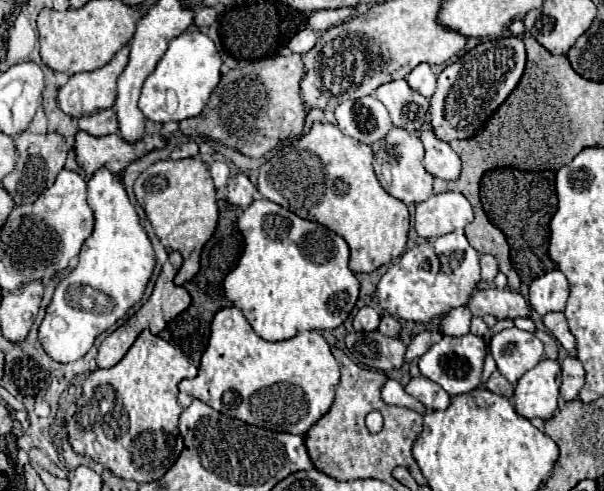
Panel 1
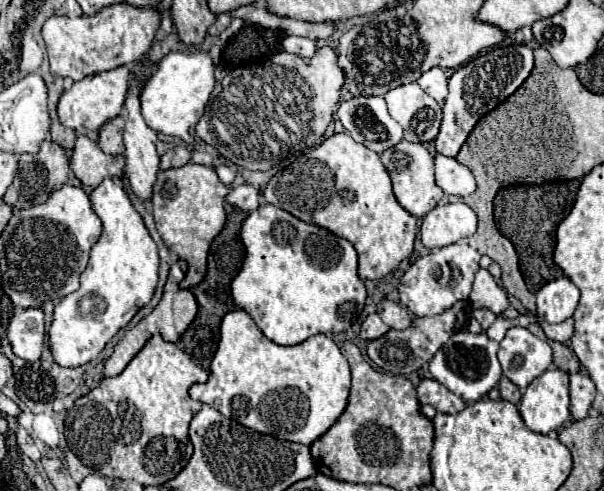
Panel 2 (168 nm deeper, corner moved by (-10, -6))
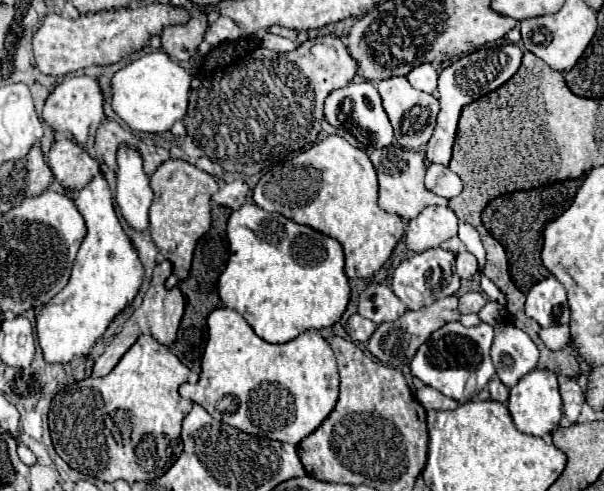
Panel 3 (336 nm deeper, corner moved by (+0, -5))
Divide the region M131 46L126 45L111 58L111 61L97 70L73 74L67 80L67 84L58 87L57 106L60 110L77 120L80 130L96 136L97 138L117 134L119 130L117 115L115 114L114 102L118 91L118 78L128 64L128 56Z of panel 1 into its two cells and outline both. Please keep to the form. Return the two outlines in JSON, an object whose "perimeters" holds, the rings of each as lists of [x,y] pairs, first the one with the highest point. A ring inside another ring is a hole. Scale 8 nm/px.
{"perimeters":[[[[126,45],[111,58],[111,61],[105,66],[97,70],[90,70],[88,72],[80,72],[80,74],[73,74],[67,80],[67,84],[63,87],[58,87],[57,91],[57,106],[60,110],[78,120],[82,116],[94,114],[98,110],[105,110],[112,108],[117,97],[118,78],[128,64],[128,56],[131,53],[131,46]]],[[[113,108],[98,110],[94,114],[82,116],[77,120],[77,125],[83,132],[97,138],[117,134],[119,130],[117,115]]]]}

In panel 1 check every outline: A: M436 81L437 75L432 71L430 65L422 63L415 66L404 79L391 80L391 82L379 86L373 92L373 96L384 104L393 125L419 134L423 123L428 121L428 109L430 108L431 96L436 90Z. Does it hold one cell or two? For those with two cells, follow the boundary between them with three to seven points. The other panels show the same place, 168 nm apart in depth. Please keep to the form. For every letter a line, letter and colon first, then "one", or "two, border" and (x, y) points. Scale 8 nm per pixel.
A: two, border (404, 78), (416, 91), (429, 99)

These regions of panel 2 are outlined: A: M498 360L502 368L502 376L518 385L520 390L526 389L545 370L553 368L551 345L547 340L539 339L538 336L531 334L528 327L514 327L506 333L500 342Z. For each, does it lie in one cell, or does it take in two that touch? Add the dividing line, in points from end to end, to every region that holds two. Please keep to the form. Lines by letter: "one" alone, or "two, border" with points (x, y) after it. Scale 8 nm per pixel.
A: one

